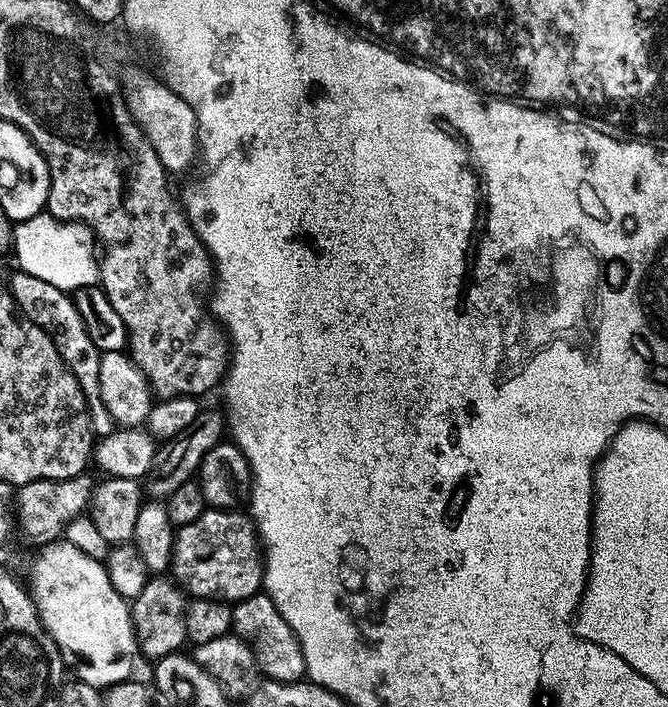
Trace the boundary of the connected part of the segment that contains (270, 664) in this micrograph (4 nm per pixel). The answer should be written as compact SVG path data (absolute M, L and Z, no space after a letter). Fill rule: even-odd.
M266 594L235 601L232 609L232 632L252 649L256 666L267 679L278 682L305 679L302 646L294 630L286 626L286 618L278 614L278 606L274 606L274 602Z

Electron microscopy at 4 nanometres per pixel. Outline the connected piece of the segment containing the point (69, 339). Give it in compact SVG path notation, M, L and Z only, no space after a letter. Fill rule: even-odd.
M13 270L6 277L6 283L8 293L11 294L12 302L16 305L21 317L46 330L58 354L62 354L62 362L66 362L70 374L74 374L74 378L78 380L78 386L82 388L88 407L93 433L101 437L113 432L114 425L110 418L110 410L106 410L106 402L102 402L102 390L98 383L98 362L101 352L86 334L86 326L82 323L82 316L78 314L75 299L69 293L67 296L63 287L50 286L50 282L42 282L42 278L34 278L34 274L26 274L19 270Z

